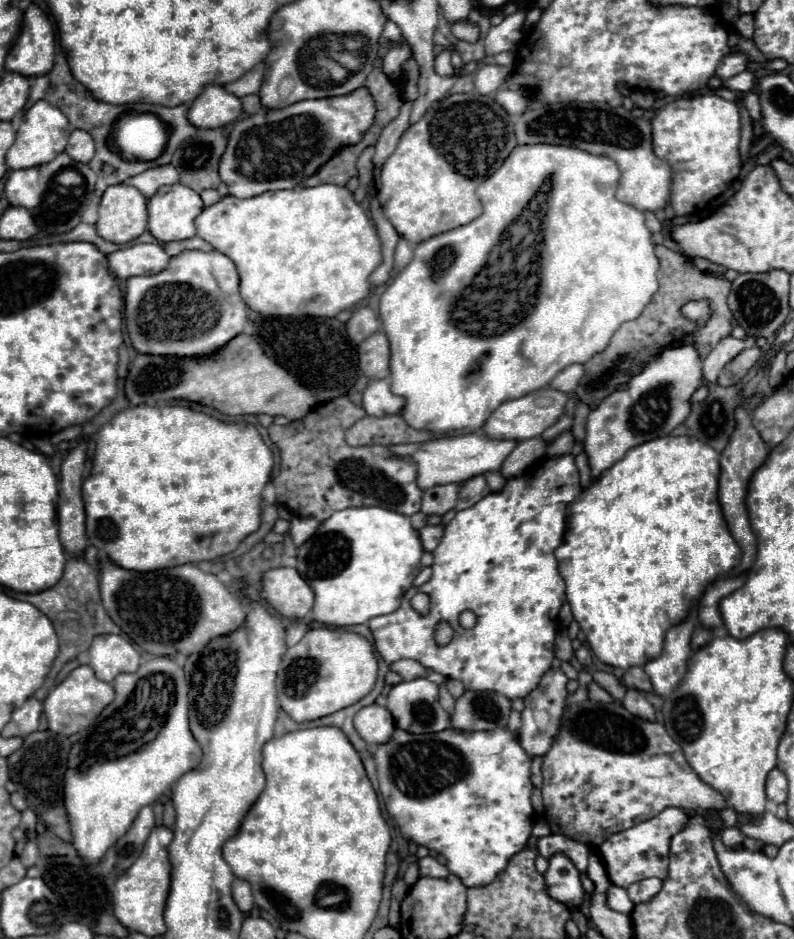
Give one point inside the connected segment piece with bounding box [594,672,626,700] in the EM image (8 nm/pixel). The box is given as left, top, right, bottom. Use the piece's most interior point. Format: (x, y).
(607, 681)

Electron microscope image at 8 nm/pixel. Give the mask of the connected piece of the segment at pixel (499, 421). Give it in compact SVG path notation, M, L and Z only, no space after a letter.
M542 388L542 390L536 390L536 392L526 394L522 398L508 400L496 412L492 412L492 416L482 426L482 432L494 440L518 440L518 442L522 442L522 440L536 438L558 420L558 416L564 412L566 402L568 402L568 396L564 392L552 390L552 388Z

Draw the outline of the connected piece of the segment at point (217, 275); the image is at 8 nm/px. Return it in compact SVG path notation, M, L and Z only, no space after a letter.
M186 250L174 256L168 268L154 276L132 276L126 286L126 324L132 346L144 354L176 354L176 356L206 356L222 348L238 336L246 324L246 304L238 292L238 272L234 262L222 252Z

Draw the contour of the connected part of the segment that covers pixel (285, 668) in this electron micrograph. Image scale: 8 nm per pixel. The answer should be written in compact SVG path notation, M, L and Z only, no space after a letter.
M320 626L308 630L296 646L286 650L276 682L278 700L282 710L292 720L310 722L356 704L368 692L372 692L376 678L378 658L372 644L364 636Z

